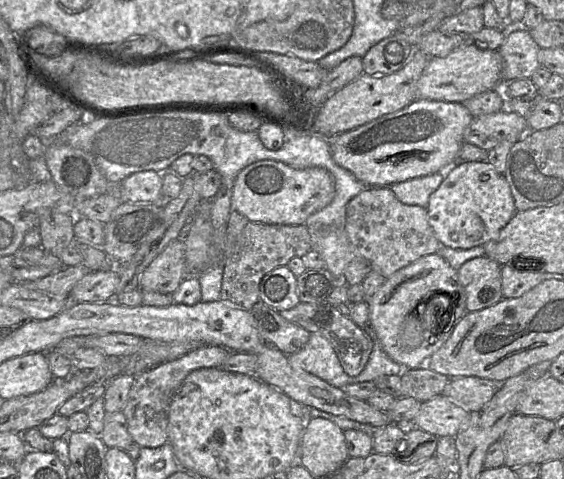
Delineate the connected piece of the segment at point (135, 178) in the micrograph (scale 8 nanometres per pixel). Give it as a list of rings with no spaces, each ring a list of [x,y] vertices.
[[[140,171],[129,175],[120,184],[122,198],[130,202],[161,203],[162,195],[161,174],[153,171]]]

